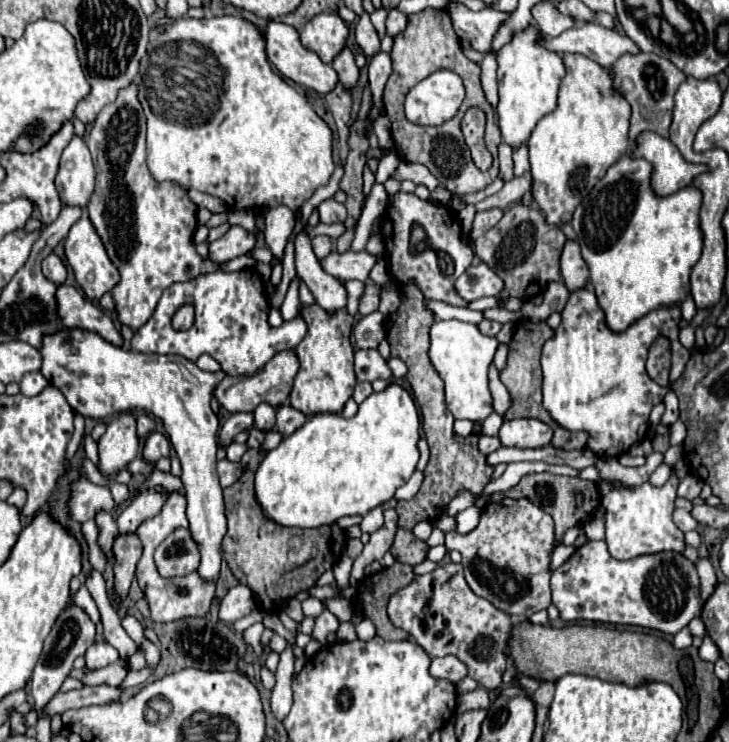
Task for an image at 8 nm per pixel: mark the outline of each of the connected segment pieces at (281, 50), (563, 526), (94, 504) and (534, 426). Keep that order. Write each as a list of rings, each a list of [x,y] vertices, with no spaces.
[[[270,21],[266,25],[266,51],[268,51],[268,59],[270,63],[288,79],[292,79],[294,83],[300,83],[308,89],[316,89],[318,93],[326,95],[330,93],[336,85],[338,85],[338,73],[332,69],[332,65],[326,65],[320,61],[320,57],[312,51],[308,51],[302,43],[300,37],[296,33],[294,27],[284,25],[284,23],[274,23]]]
[[[532,473],[526,475],[524,479],[520,479],[520,483],[516,487],[512,487],[506,493],[492,493],[488,497],[488,503],[492,501],[502,501],[502,499],[530,499],[536,507],[544,509],[548,515],[552,515],[554,519],[554,547],[558,547],[562,543],[562,537],[568,529],[584,525],[594,513],[594,509],[600,505],[600,495],[598,495],[598,487],[592,481],[584,481],[578,477],[564,477],[564,475],[552,475],[552,473]]]
[[[78,477],[70,483],[68,513],[74,521],[82,523],[94,517],[94,509],[112,509],[114,501],[106,487],[90,483],[86,477]]]
[[[512,419],[504,421],[498,431],[498,439],[504,447],[538,449],[550,443],[552,429],[538,419]]]

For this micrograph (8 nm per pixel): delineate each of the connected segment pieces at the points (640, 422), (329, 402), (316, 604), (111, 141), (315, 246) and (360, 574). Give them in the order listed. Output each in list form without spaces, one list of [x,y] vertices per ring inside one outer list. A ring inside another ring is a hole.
[[[580,289],[580,291],[572,293],[568,305],[566,305],[564,311],[562,311],[562,323],[560,323],[560,327],[556,329],[554,339],[546,341],[546,345],[544,345],[544,349],[542,349],[542,373],[544,373],[542,405],[544,405],[544,409],[550,413],[550,417],[552,417],[560,427],[564,427],[564,429],[568,429],[568,431],[586,431],[586,433],[588,433],[586,449],[590,449],[594,455],[598,455],[598,457],[620,457],[620,455],[624,455],[634,443],[638,443],[638,441],[642,441],[642,439],[648,437],[648,429],[650,429],[650,427],[648,427],[648,415],[650,415],[652,407],[654,407],[656,403],[660,403],[660,401],[664,399],[664,395],[668,393],[668,389],[666,389],[666,387],[660,387],[658,383],[646,383],[646,369],[644,369],[644,363],[646,363],[646,355],[648,355],[650,343],[652,343],[658,335],[664,335],[664,337],[670,339],[670,345],[672,345],[672,361],[688,361],[688,357],[690,357],[690,351],[678,341],[678,321],[680,321],[680,317],[682,317],[682,315],[680,315],[680,309],[678,309],[678,307],[660,307],[660,309],[650,311],[650,313],[644,315],[642,319],[638,319],[638,321],[636,321],[634,325],[630,325],[626,331],[614,333],[614,331],[608,329],[608,325],[606,325],[606,321],[604,321],[604,313],[602,313],[602,309],[600,309],[600,305],[598,305],[598,301],[596,301],[594,291],[590,291],[590,289]],[[648,391],[652,391],[652,399],[646,397]]]
[[[316,303],[310,307],[302,307],[300,313],[308,323],[308,335],[296,347],[300,359],[300,371],[294,379],[290,405],[302,411],[306,417],[312,417],[316,413],[342,413],[346,401],[352,397],[352,391],[356,387],[354,349],[350,343],[350,331],[354,319],[346,313],[346,309],[328,315]]]
[[[308,597],[304,603],[302,603],[302,609],[304,609],[304,617],[318,617],[322,613],[322,603],[316,599],[316,597]]]
[[[136,83],[120,89],[116,101],[98,113],[86,143],[92,157],[96,147],[96,187],[88,213],[112,263],[120,271],[120,283],[112,289],[118,319],[138,331],[152,317],[164,289],[216,271],[220,265],[196,253],[192,243],[196,205],[188,199],[186,189],[170,181],[154,181],[146,167],[146,117],[138,101]]]
[[[318,235],[312,239],[312,251],[318,259],[326,257],[330,251],[332,251],[332,239],[326,237],[326,235]]]
[[[394,509],[384,511],[384,525],[370,535],[370,541],[364,545],[364,551],[354,559],[350,571],[350,585],[360,585],[364,579],[364,567],[372,561],[380,561],[382,555],[390,549],[394,541],[394,533],[398,529],[398,515]]]

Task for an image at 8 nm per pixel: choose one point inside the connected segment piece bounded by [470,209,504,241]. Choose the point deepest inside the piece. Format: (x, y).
(486, 220)

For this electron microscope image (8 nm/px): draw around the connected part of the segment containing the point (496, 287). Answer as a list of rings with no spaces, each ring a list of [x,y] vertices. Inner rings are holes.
[[[478,263],[468,267],[456,279],[454,289],[464,301],[474,301],[480,297],[496,297],[502,291],[502,279],[486,263]]]

